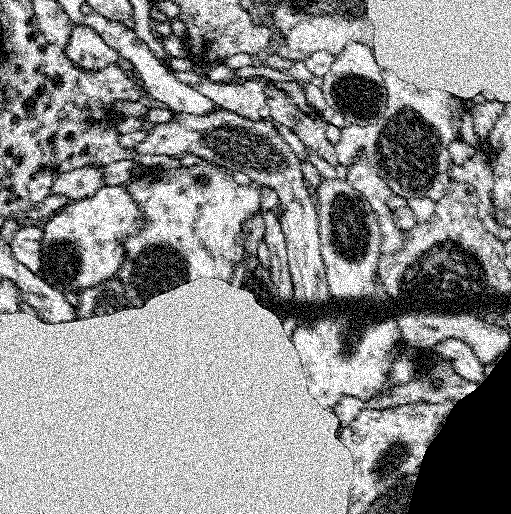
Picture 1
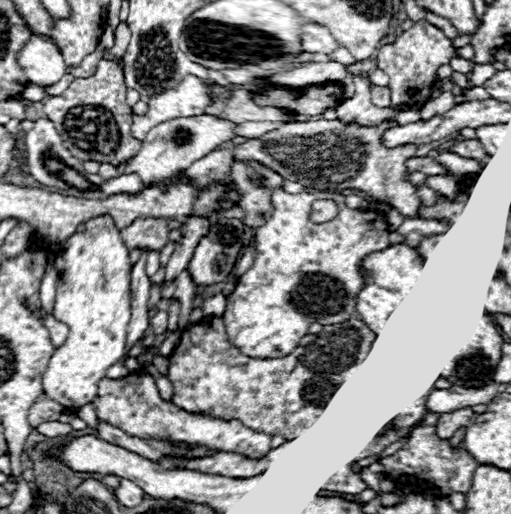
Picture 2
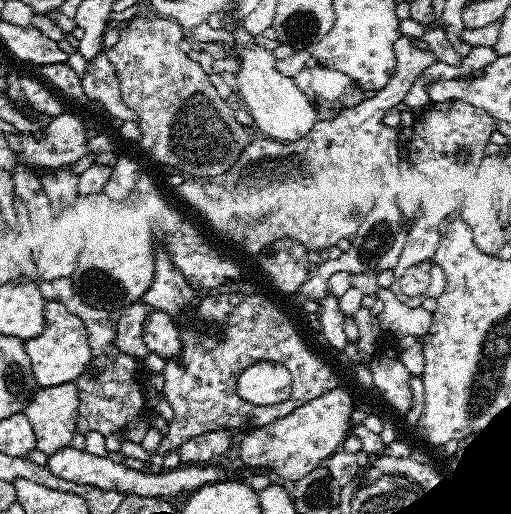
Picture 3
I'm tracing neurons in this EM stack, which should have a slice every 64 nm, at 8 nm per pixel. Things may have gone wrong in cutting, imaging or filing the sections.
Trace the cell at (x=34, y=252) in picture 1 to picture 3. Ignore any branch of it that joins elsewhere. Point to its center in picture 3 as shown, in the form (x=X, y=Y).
(x=57, y=259)

